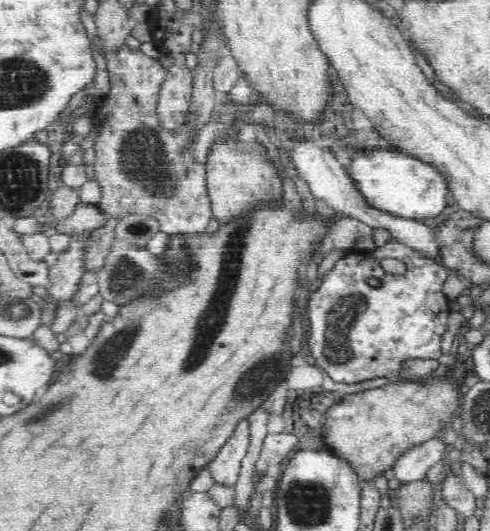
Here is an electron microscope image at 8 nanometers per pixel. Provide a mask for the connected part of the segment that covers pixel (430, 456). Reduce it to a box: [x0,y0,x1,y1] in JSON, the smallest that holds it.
[392,425,450,488]

